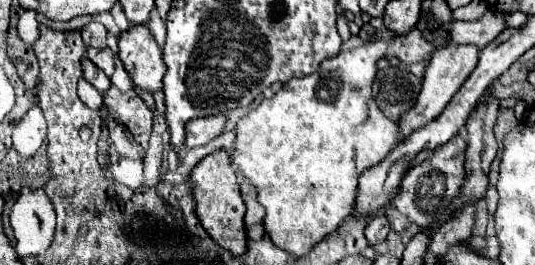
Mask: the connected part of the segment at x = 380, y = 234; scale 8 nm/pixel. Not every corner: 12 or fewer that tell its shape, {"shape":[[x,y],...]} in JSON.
{"shape":[[377,214],[365,228],[365,238],[371,246],[387,238],[387,216]]}

